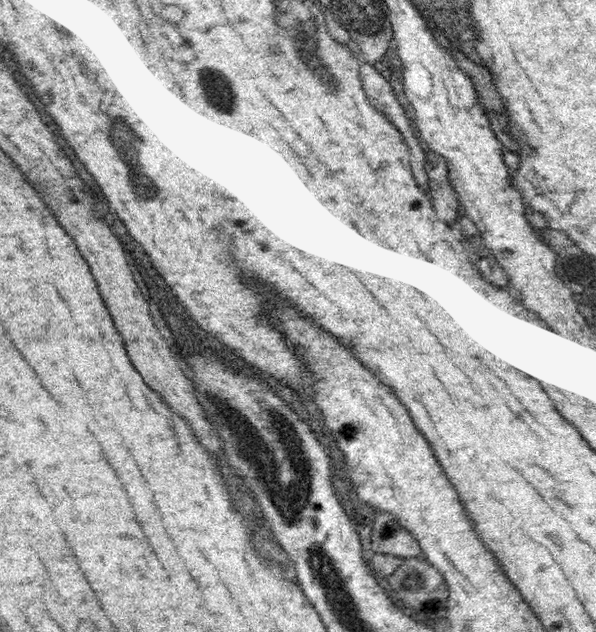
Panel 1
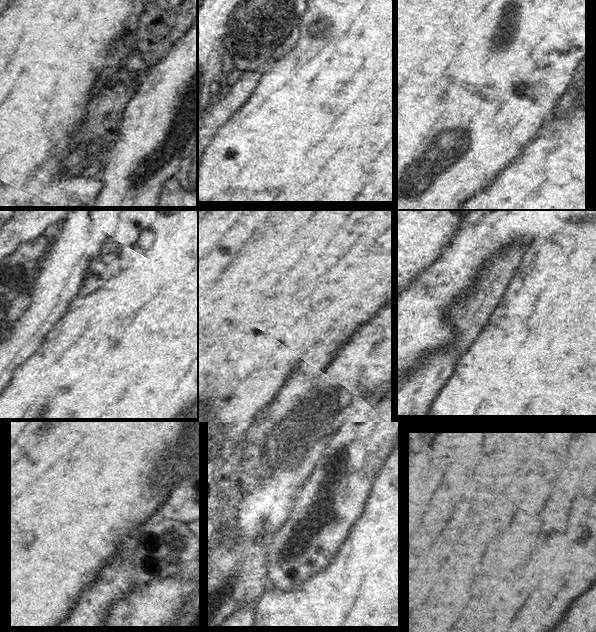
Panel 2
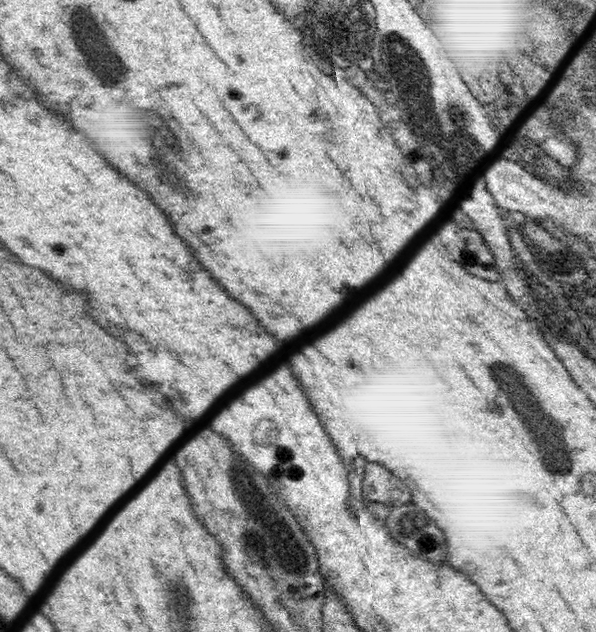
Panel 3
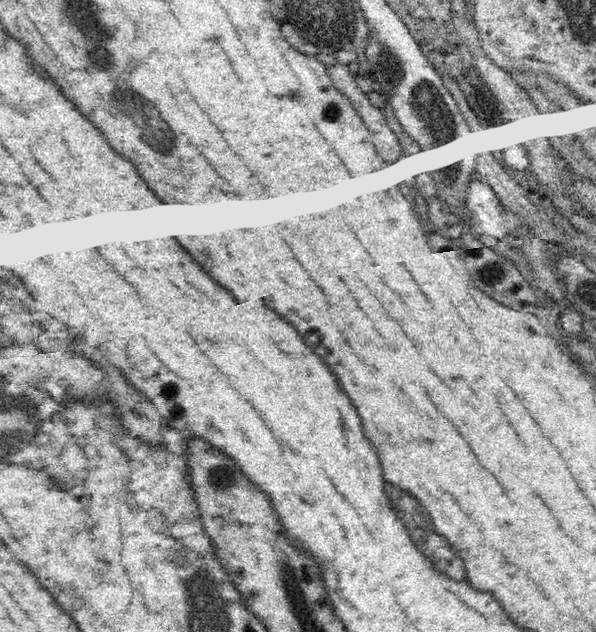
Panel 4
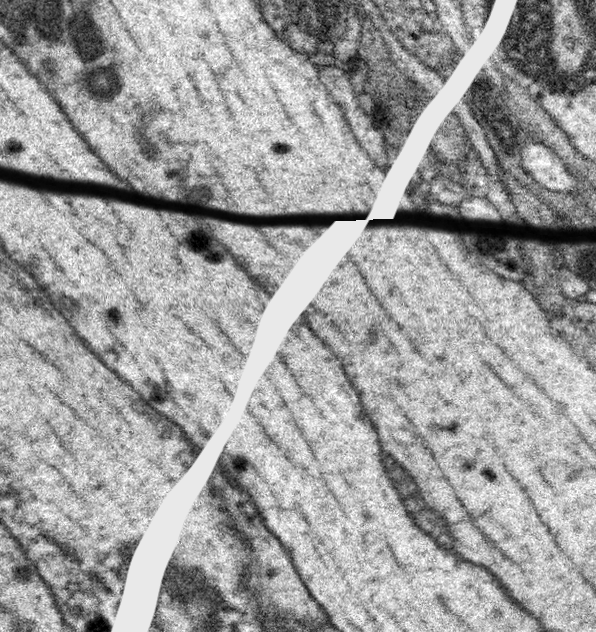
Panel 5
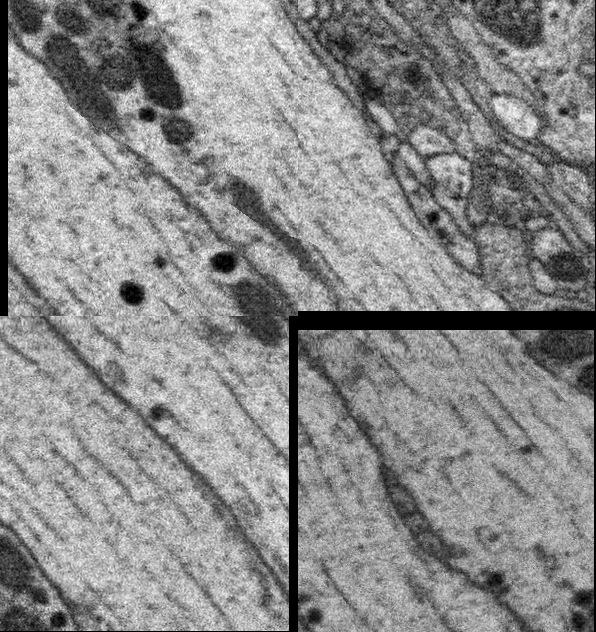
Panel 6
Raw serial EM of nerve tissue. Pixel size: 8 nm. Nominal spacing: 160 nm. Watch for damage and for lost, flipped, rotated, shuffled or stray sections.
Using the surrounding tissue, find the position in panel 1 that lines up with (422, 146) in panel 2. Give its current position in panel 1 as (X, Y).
(160, 158)

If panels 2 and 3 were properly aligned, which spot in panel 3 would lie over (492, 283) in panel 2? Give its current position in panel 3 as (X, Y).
(125, 302)

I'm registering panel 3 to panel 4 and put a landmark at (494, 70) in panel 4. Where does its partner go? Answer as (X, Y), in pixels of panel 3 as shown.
(518, 79)

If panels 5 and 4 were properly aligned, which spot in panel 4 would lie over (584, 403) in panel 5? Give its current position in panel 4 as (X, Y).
(593, 427)

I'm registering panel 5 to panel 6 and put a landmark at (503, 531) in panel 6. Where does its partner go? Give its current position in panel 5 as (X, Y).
(501, 503)

